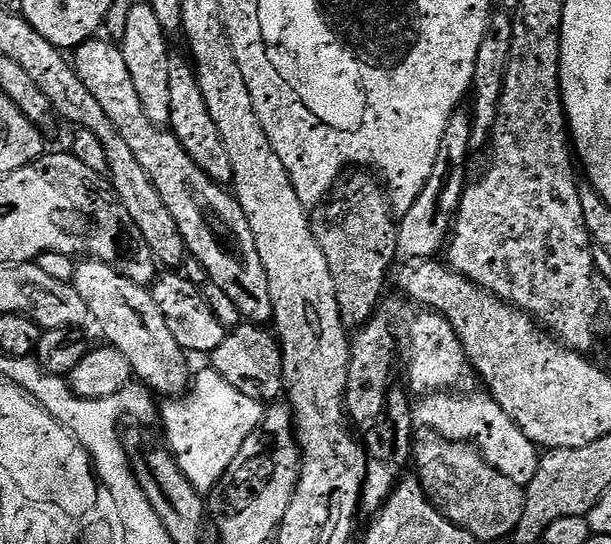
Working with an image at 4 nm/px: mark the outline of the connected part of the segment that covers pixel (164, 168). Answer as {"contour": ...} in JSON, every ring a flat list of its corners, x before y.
{"contour":[[101,39,88,40,75,49,75,67,83,86,103,106,135,158,139,158,139,166,155,182,155,190,159,190,167,210,171,210,171,218,179,226,179,234,183,234,188,255,205,267,205,273,217,286,223,286,246,321,268,325,273,318,271,286,267,286,267,270,263,270,263,258,259,258,255,234,251,234,251,222,247,222,243,206,239,206,228,187,216,184,195,164,172,131,147,118,120,47,112,39]]}

